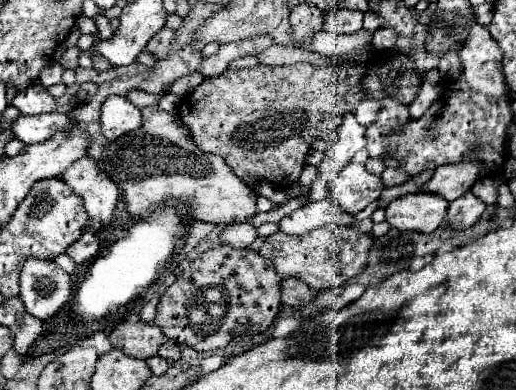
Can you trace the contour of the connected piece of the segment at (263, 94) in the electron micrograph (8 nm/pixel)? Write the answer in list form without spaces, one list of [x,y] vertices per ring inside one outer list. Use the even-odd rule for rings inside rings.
[[[350,51],[342,55],[342,65],[256,65],[228,71],[204,79],[204,83],[180,103],[178,113],[192,141],[204,153],[220,155],[242,181],[252,185],[254,179],[266,179],[286,191],[298,183],[312,141],[334,141],[342,125],[342,115],[354,113],[356,103],[364,95],[370,99],[390,95],[404,105],[416,99],[422,79],[408,55],[394,53],[390,57],[392,61],[380,63],[378,53],[374,53],[364,65],[352,65],[356,59],[360,59],[360,53]]]

